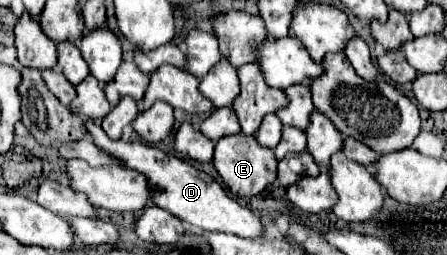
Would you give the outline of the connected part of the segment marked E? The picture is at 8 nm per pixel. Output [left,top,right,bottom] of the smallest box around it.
[213,133,277,197]

